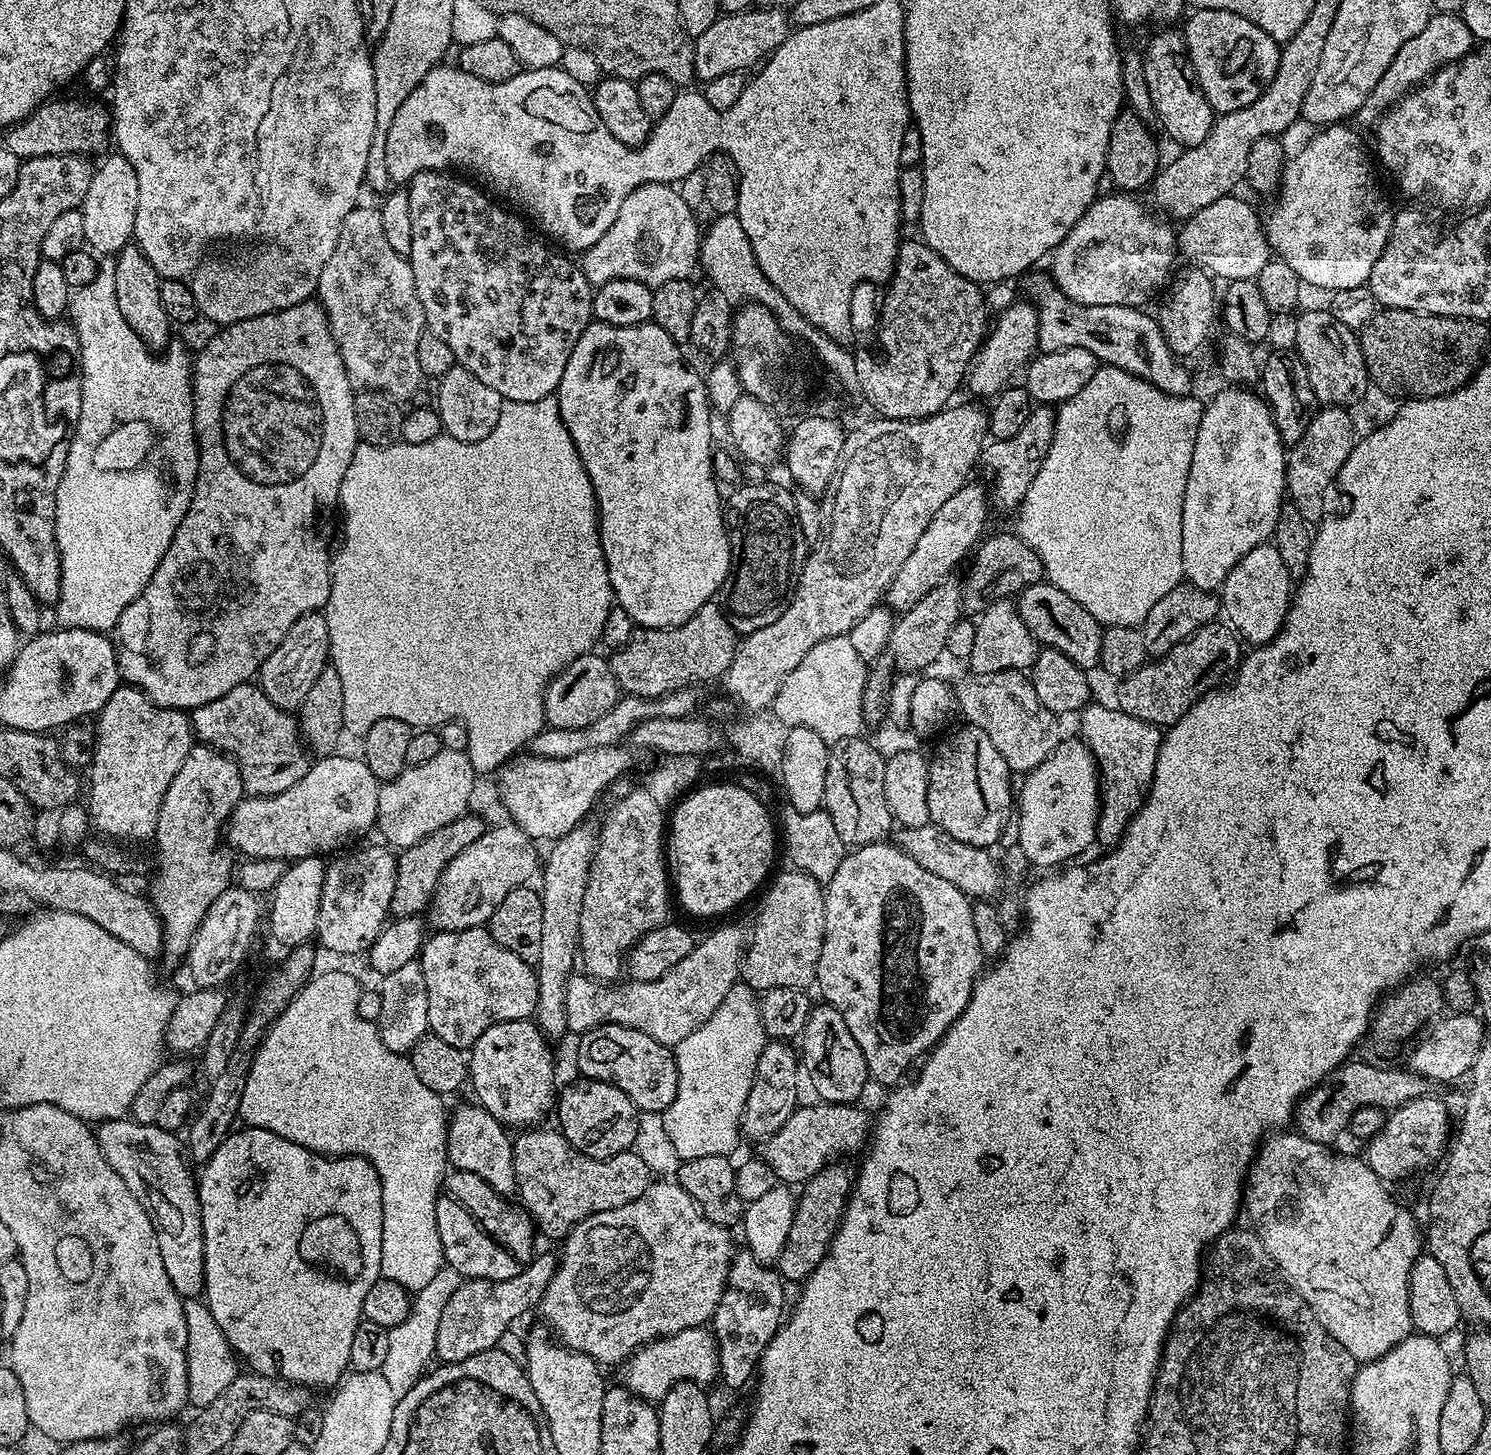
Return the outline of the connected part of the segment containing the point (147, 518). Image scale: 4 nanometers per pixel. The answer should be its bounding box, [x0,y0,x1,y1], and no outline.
[56,263,200,633]

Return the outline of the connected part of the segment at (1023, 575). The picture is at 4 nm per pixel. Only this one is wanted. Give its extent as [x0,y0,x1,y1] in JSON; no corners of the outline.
[960,532,1045,614]

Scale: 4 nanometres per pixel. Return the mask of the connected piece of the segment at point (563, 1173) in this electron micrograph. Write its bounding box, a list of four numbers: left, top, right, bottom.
[512,1126,654,1242]

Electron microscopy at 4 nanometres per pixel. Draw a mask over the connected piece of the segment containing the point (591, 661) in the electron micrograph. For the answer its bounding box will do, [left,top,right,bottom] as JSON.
[544,656,622,728]

